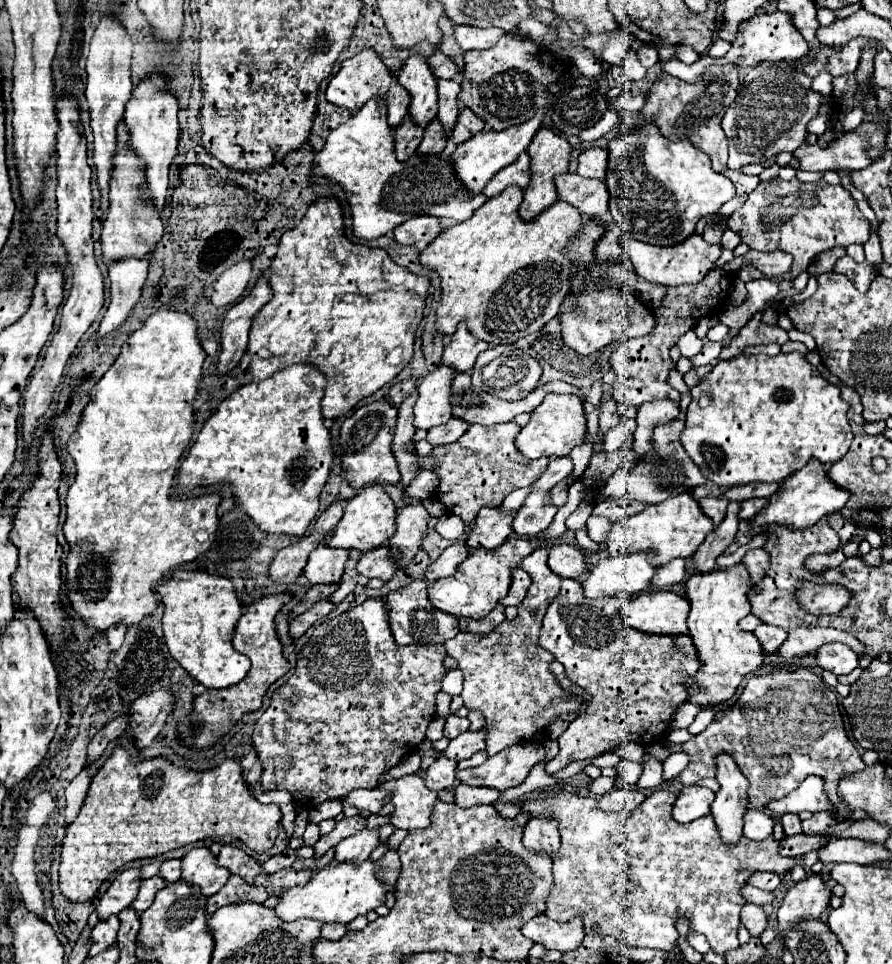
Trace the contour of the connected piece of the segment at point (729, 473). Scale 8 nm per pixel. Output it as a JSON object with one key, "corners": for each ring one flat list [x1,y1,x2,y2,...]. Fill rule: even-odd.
{"corners":[[800,352,778,356,740,354,718,362,712,372,692,388,692,402,686,412,686,426,680,434,680,442,702,476,722,488,752,482,782,482,812,456,822,464,834,464,846,456,852,442,852,430,846,418,848,408,850,404,840,396,840,386,822,378,816,366]]}

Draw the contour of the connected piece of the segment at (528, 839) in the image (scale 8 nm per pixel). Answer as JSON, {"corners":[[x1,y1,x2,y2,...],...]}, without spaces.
{"corners":[[532,816,524,826,522,842,530,850,544,850,544,852,552,854,554,850,558,850,558,844,560,844,558,820,556,818]]}

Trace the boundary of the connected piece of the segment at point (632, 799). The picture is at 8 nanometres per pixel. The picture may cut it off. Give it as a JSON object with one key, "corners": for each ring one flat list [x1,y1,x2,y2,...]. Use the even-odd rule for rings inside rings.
{"corners":[[614,788,608,794,604,794,602,798,598,798,598,806,602,810,624,810,624,812,632,812,636,810,638,804,642,804,646,798,646,794,634,790,634,788]]}

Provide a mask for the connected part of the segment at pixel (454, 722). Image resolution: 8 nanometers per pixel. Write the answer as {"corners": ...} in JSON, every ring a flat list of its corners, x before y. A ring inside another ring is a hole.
{"corners":[[450,714,450,716,446,718,444,736,446,736,446,738,456,738,458,734,466,732,466,730,468,730,468,726,470,726,470,722,468,722,466,718,460,718,460,716,454,716,454,714]]}

